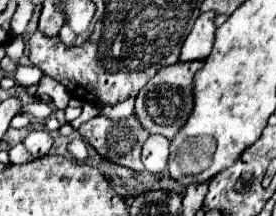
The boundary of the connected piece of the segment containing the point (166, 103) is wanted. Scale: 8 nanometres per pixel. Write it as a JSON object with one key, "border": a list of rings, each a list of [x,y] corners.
{"border":[[[178,61],[176,65],[166,65],[164,69],[160,69],[160,73],[156,73],[156,77],[148,81],[148,85],[144,85],[144,89],[140,89],[140,93],[136,95],[134,115],[140,125],[148,129],[148,133],[158,133],[172,139],[184,127],[188,113],[192,113],[192,81],[202,65],[204,61]]]}

